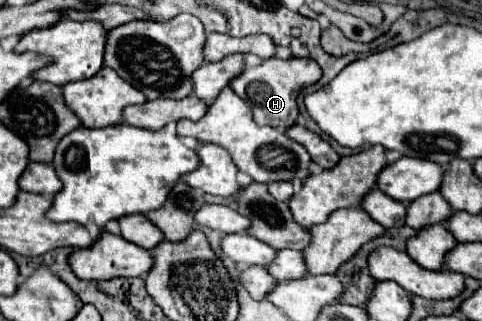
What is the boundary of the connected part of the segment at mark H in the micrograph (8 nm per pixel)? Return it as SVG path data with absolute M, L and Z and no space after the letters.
M244 54L244 72L232 80L232 90L252 108L254 120L260 126L272 126L272 128L282 128L282 132L296 122L298 116L298 106L296 106L296 96L304 86L310 86L318 82L322 76L320 66L314 60L304 60L304 58L268 58L262 60L254 54Z

